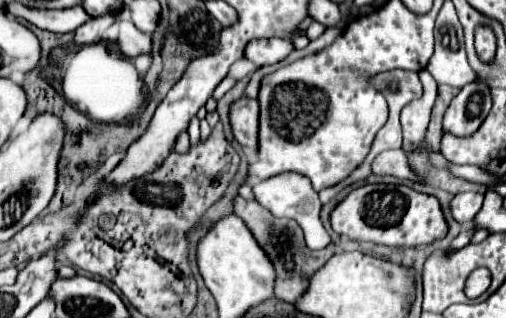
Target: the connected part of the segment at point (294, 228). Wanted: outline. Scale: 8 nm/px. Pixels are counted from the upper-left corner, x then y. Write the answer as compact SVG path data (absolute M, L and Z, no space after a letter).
M236 198L234 200L234 208L236 208L236 216L240 216L250 230L254 232L254 236L258 238L258 242L262 242L262 248L270 254L270 258L274 258L274 266L278 270L278 282L274 286L276 298L284 300L284 302L298 302L298 298L308 290L310 278L334 256L334 244L328 244L322 250L308 250L306 242L304 242L304 232L302 228L290 220L290 218L276 218L272 212L268 212L266 208L262 208L258 202L248 202L244 198Z

